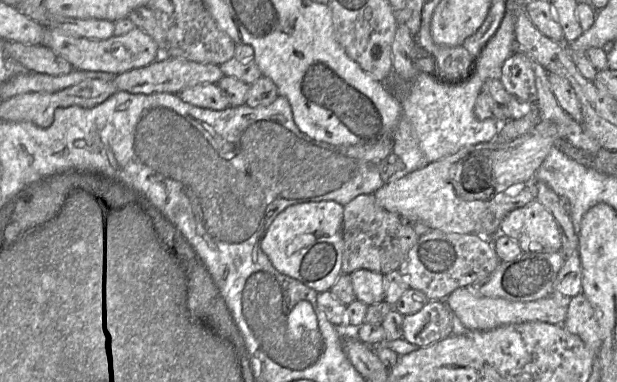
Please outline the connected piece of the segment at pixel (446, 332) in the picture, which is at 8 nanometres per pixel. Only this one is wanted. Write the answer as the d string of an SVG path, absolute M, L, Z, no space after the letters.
M430 300L416 313L404 315L402 338L417 347L427 347L452 334L452 317L445 300Z

